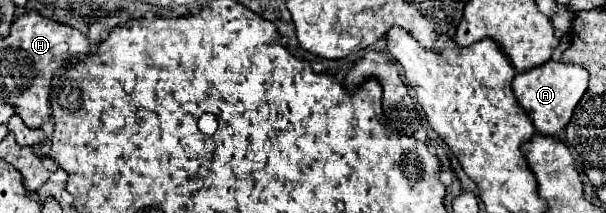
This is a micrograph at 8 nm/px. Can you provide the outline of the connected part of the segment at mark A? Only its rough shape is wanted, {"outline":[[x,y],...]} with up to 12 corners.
{"outline":[[584,67],[518,73],[512,91],[536,131],[556,135],[588,89]]}

